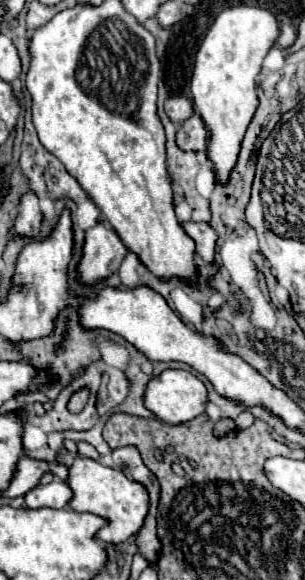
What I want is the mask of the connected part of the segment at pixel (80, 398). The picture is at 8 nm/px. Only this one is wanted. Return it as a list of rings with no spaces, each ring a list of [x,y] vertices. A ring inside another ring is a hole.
[[[86,388],[74,392],[68,400],[68,412],[80,412],[86,406]]]

